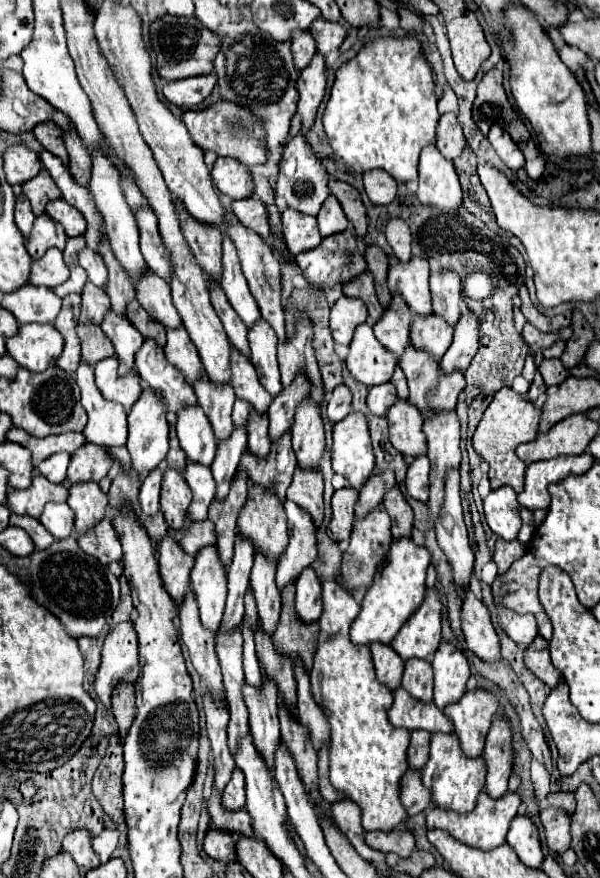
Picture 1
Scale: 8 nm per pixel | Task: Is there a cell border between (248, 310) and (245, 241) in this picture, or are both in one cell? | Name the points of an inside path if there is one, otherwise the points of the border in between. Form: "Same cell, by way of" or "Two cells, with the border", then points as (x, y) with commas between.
Two cells, with the border (229, 239), (236, 246), (242, 271), (246, 276), (248, 287), (254, 299), (258, 302), (261, 318)

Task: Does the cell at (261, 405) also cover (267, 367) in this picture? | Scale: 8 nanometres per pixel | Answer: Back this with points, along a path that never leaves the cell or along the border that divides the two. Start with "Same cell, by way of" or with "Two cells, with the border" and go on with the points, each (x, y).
Two cells, with the border (248, 358), (254, 364), (260, 383), (263, 385), (263, 388), (266, 389), (266, 391), (270, 393), (270, 395), (273, 398)

